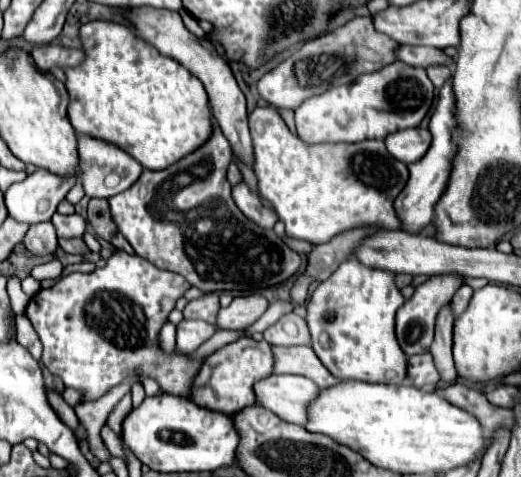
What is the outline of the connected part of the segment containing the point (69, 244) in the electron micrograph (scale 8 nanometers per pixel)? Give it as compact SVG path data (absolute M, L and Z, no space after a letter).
M59 239L59 245L67 253L79 253L79 255L89 253L89 249L87 249L87 245L85 245L83 239Z

